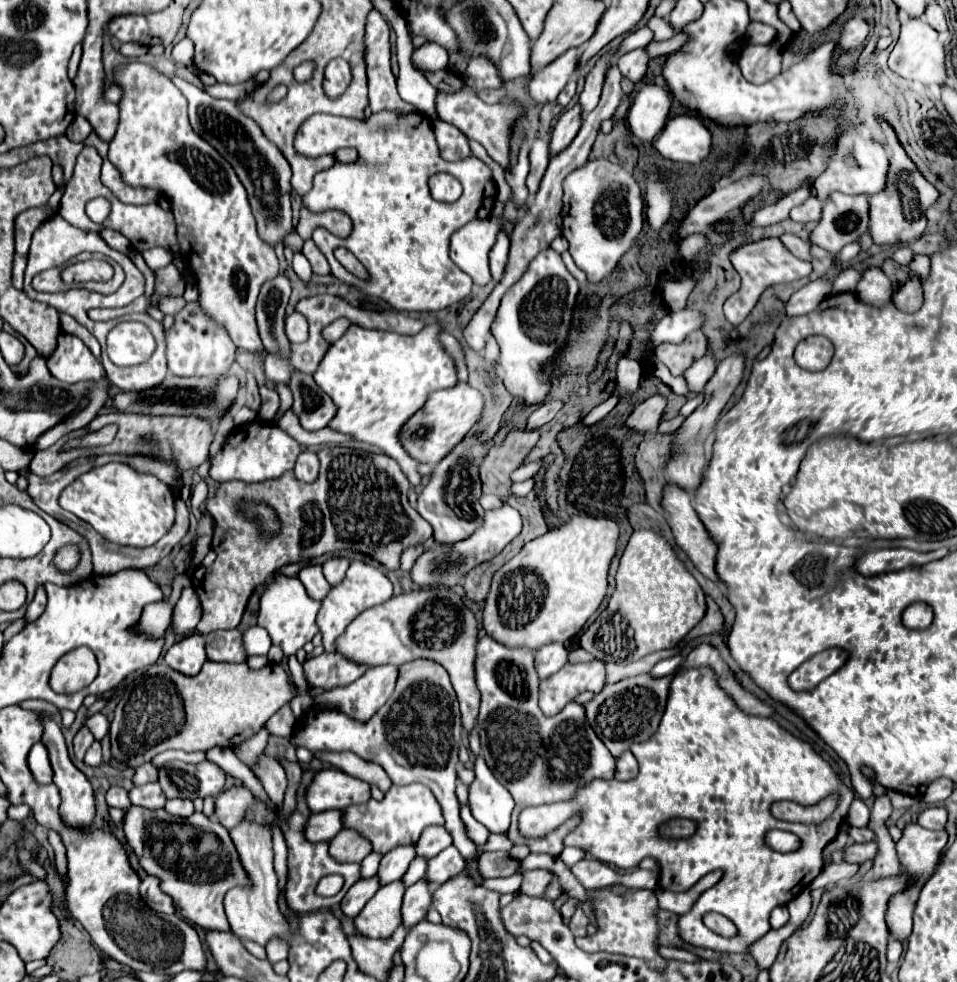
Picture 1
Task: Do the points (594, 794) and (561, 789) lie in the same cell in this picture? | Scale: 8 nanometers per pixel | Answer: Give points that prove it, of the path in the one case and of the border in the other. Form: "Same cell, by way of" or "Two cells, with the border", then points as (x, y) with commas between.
Two cells, with the border (517, 821), (522, 810), (526, 808), (563, 801), (567, 802), (575, 799), (579, 791), (587, 787), (589, 783), (592, 783), (592, 780), (614, 779)

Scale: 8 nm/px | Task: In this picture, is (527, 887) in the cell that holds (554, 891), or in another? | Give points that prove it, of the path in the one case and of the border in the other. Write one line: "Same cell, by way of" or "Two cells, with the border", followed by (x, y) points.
Two cells, with the border (543, 897), (545, 889), (548, 887), (549, 881), (551, 880), (551, 873)

